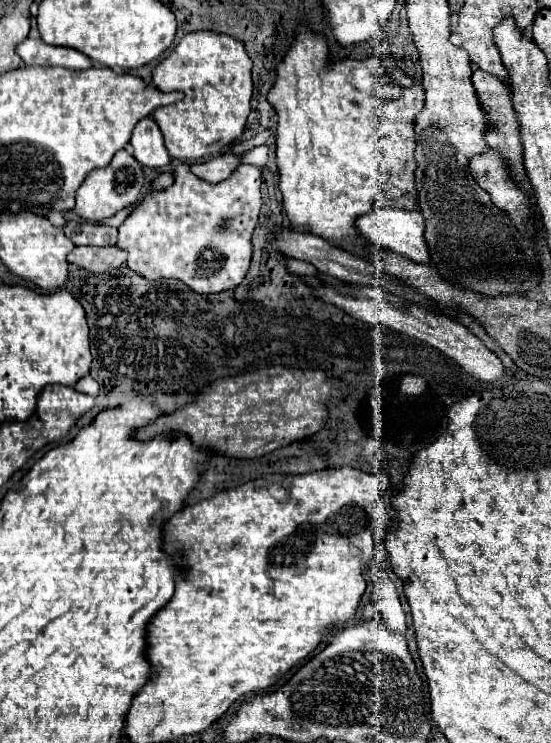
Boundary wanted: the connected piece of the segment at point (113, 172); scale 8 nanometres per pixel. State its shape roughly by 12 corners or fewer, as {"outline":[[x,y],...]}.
{"outline":[[123,148],[77,190],[73,212],[111,218],[143,190],[141,164]]}

